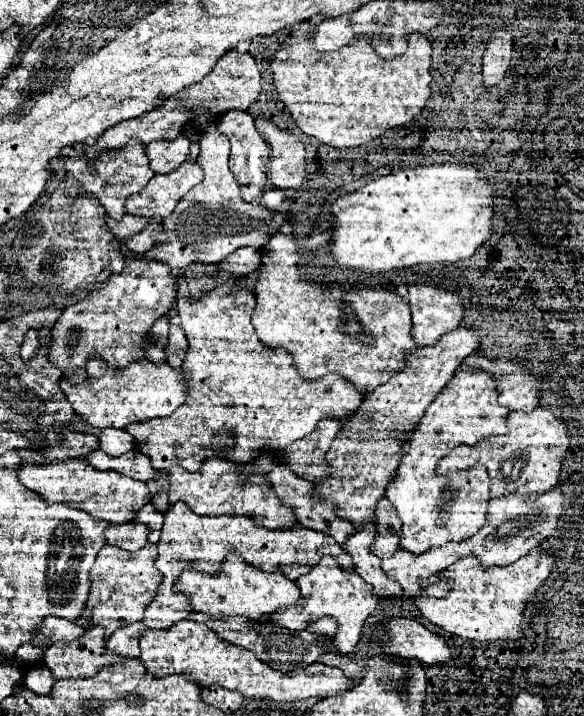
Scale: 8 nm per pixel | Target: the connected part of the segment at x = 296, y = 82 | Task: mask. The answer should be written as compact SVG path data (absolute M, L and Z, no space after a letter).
M413 33L409 37L409 47L401 57L393 61L381 61L369 41L357 41L357 45L347 45L347 49L339 49L337 53L319 53L309 45L309 39L297 41L293 45L281 47L271 61L273 81L277 93L285 107L291 111L297 127L325 145L343 149L343 147L359 147L367 145L369 141L381 137L387 129L403 127L413 121L425 107L431 95L431 43L421 35Z

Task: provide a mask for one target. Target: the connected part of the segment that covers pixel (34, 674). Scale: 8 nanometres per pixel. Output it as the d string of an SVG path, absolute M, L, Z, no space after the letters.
M41 663L41 665L37 665L37 667L33 667L33 669L29 669L29 673L27 673L27 677L25 677L25 685L31 689L31 691L37 691L37 693L41 693L41 695L45 695L47 691L51 691L51 687L53 687L53 673Z

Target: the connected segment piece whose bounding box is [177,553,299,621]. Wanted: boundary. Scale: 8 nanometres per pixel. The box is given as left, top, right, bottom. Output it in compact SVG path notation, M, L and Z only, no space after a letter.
M235 553L229 555L227 559L229 561L221 565L221 575L217 577L209 577L207 573L197 573L195 569L181 573L177 581L177 589L191 597L193 611L207 613L215 619L243 615L251 621L257 621L275 613L279 607L285 607L297 601L299 597L297 583L285 579L283 573L265 573L253 565L245 565L245 561L241 561L241 557L237 557Z

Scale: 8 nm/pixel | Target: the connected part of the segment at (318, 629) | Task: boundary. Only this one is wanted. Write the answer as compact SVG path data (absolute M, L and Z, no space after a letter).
M321 619L313 625L309 625L309 631L315 631L315 633L337 633L337 623L333 619Z

